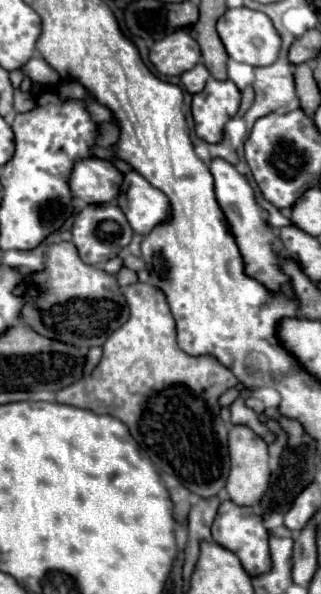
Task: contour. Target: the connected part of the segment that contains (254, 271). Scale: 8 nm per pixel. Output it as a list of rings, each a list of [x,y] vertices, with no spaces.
[[[212,159],[210,163],[210,173],[214,175],[214,181],[216,181],[216,199],[230,223],[230,229],[236,237],[236,243],[240,247],[240,253],[244,257],[244,263],[246,263],[246,273],[254,279],[258,279],[260,283],[264,283],[268,289],[276,291],[276,289],[282,289],[282,291],[290,291],[288,289],[288,277],[278,269],[278,255],[280,255],[280,249],[274,245],[274,239],[272,235],[268,233],[268,229],[264,227],[264,217],[262,217],[262,209],[256,205],[256,199],[254,199],[254,191],[250,187],[250,183],[246,181],[244,175],[240,175],[234,165],[230,165],[228,161],[224,159]]]

